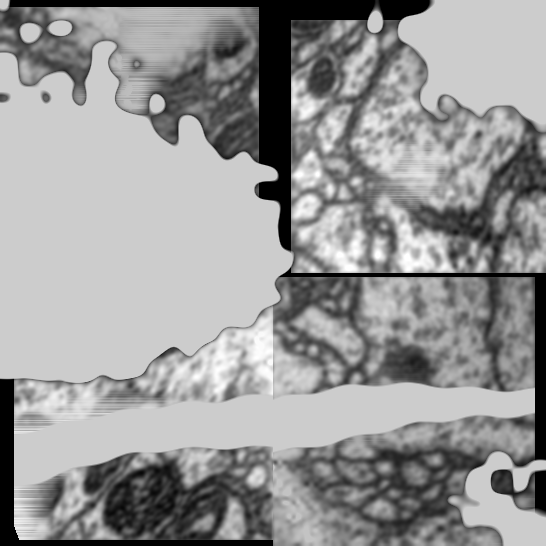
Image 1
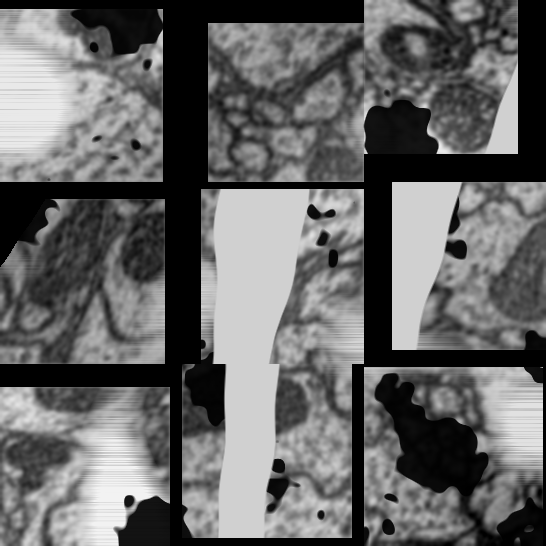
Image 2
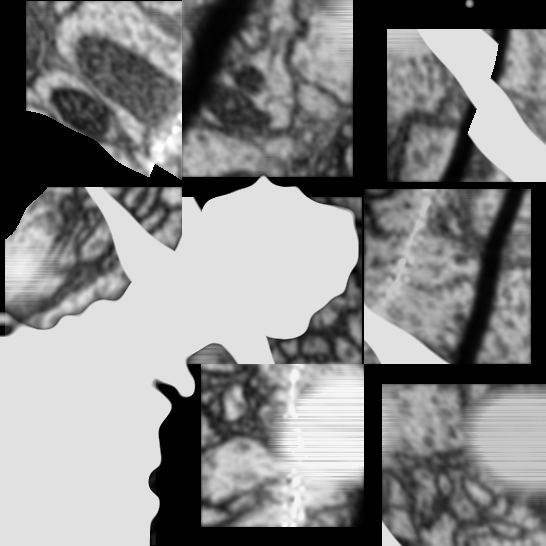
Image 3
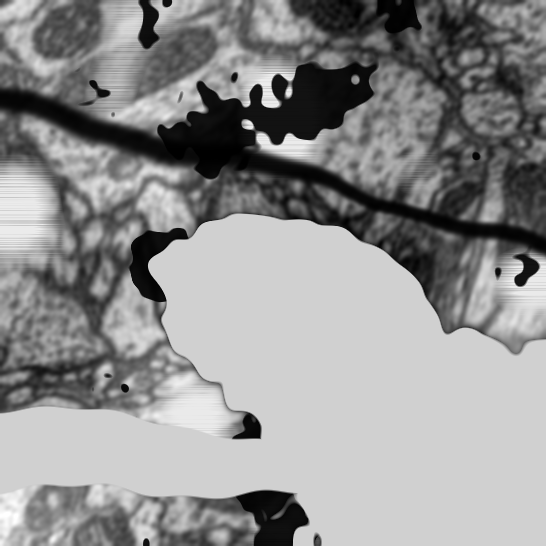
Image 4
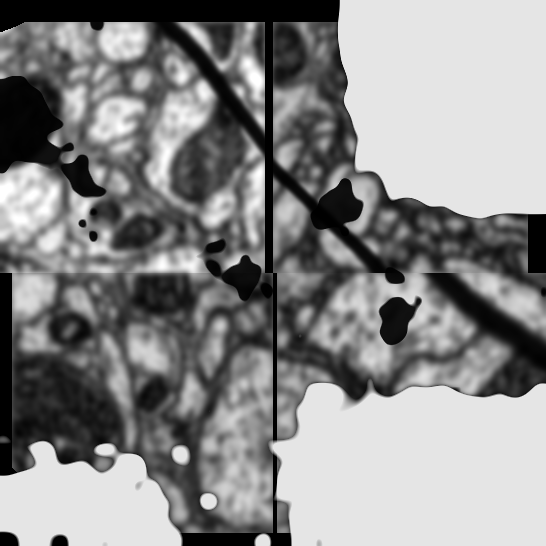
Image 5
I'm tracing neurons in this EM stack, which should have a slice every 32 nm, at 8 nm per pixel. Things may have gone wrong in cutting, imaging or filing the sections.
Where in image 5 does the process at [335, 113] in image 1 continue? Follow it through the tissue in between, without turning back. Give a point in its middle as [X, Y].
[211, 351]

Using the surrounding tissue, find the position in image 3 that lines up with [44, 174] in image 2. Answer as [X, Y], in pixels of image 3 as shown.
[508, 329]

